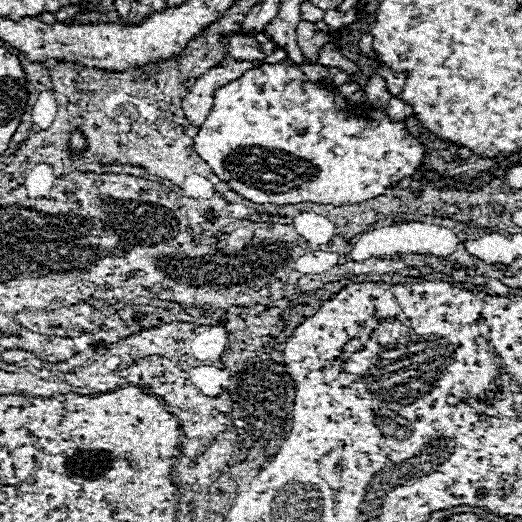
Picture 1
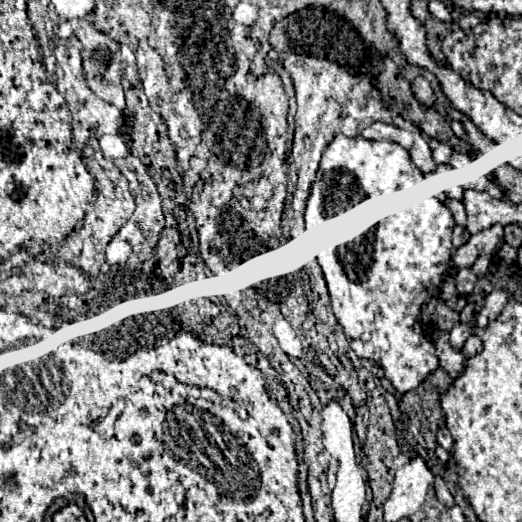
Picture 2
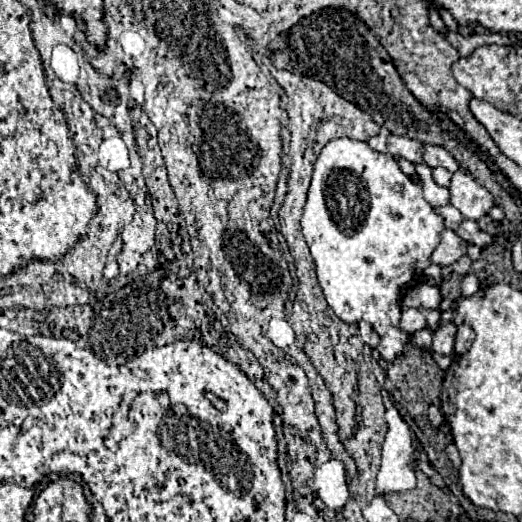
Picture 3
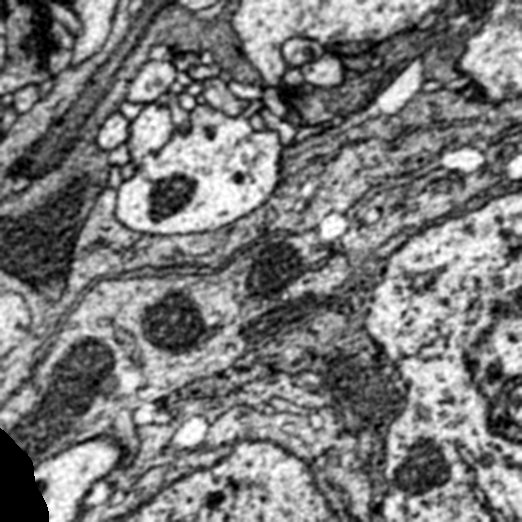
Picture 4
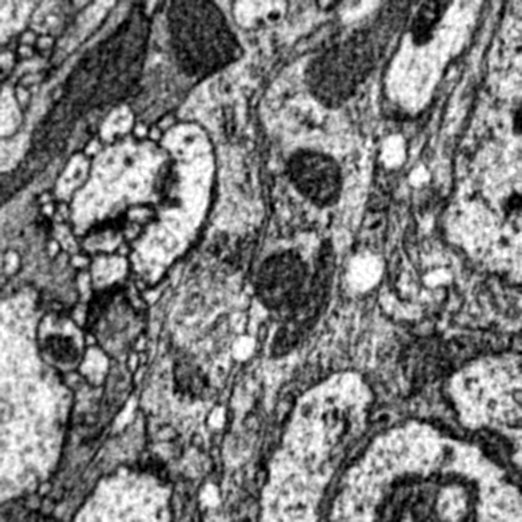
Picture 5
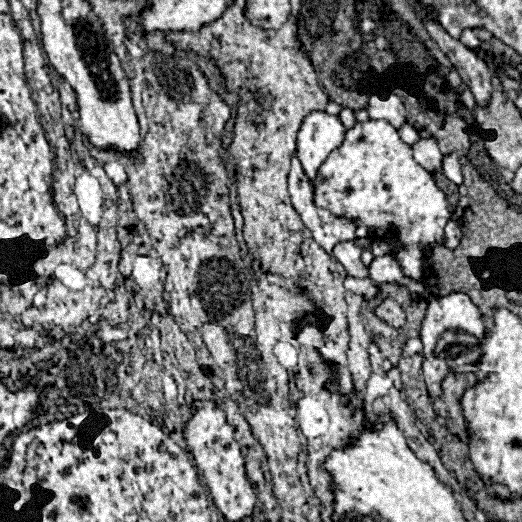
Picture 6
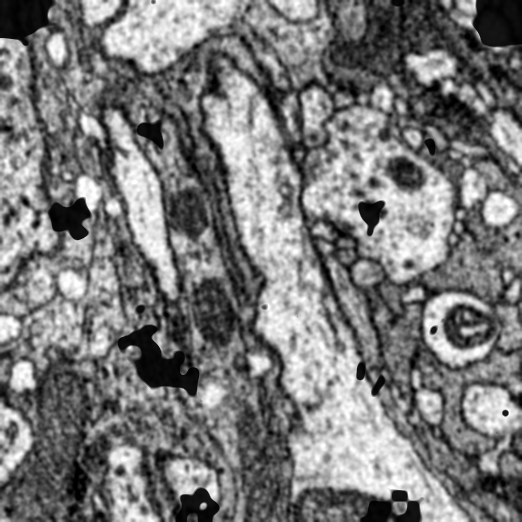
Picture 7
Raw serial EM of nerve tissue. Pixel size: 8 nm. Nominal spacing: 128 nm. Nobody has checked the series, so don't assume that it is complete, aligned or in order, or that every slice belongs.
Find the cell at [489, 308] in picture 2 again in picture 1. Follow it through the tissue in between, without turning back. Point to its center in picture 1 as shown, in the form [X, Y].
[395, 82]

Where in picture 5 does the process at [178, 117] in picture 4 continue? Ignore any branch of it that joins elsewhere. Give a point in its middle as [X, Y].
[137, 215]

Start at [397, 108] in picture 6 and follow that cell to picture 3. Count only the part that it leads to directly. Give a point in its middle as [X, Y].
[435, 157]

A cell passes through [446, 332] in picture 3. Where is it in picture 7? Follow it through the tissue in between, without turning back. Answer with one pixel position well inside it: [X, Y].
[431, 404]

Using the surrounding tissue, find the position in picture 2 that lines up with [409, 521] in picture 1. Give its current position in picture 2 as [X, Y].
[65, 495]

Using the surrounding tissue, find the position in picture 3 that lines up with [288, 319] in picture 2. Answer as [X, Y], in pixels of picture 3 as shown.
[282, 304]

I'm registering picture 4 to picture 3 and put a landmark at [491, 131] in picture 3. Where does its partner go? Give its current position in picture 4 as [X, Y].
[86, 63]

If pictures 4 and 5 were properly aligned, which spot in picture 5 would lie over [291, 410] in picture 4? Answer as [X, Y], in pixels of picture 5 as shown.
[412, 259]

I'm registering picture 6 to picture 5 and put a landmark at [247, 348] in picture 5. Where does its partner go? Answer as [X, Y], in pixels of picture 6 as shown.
[284, 349]

